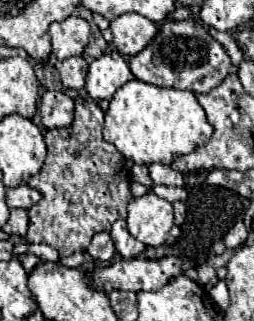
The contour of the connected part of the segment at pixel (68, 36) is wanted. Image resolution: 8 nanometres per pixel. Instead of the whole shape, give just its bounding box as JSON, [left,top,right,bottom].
[48,16,90,60]

